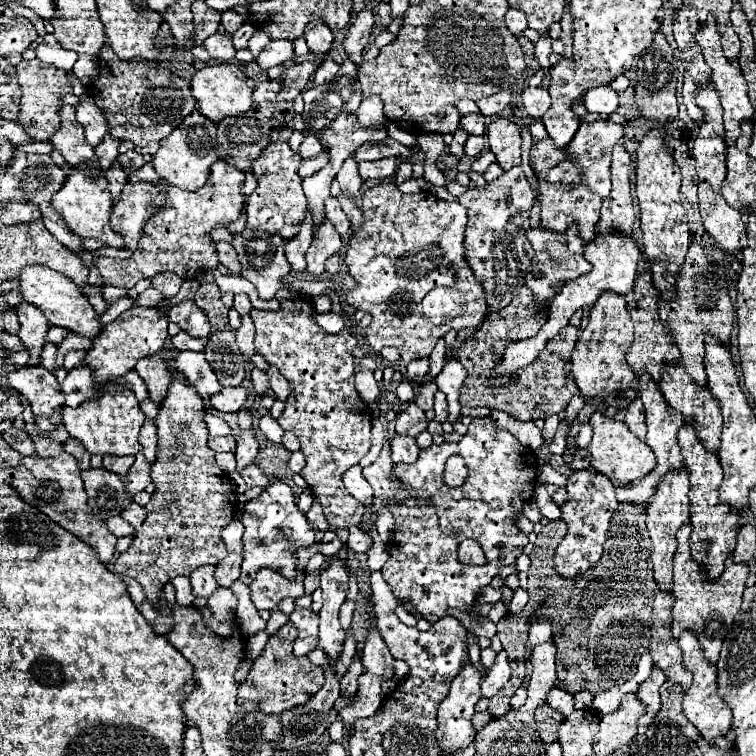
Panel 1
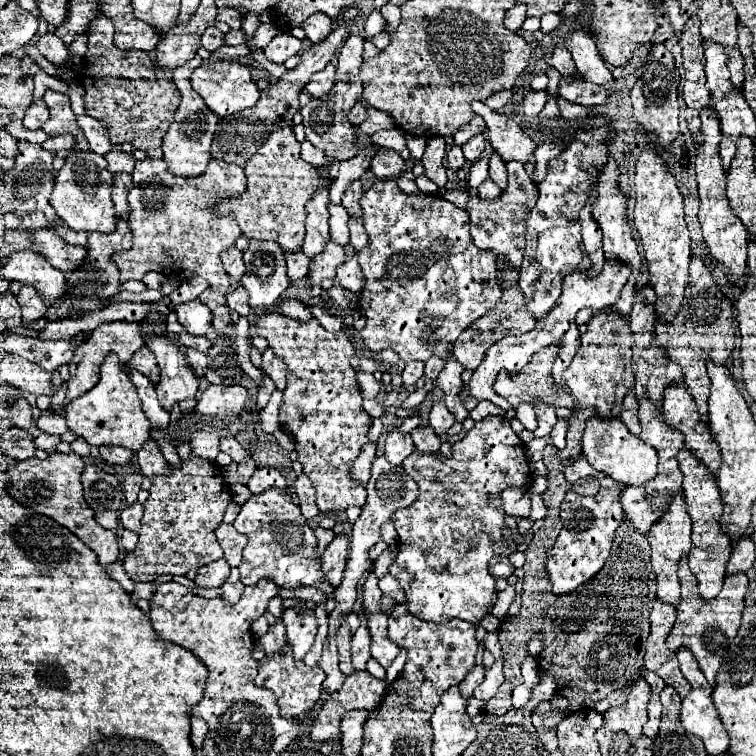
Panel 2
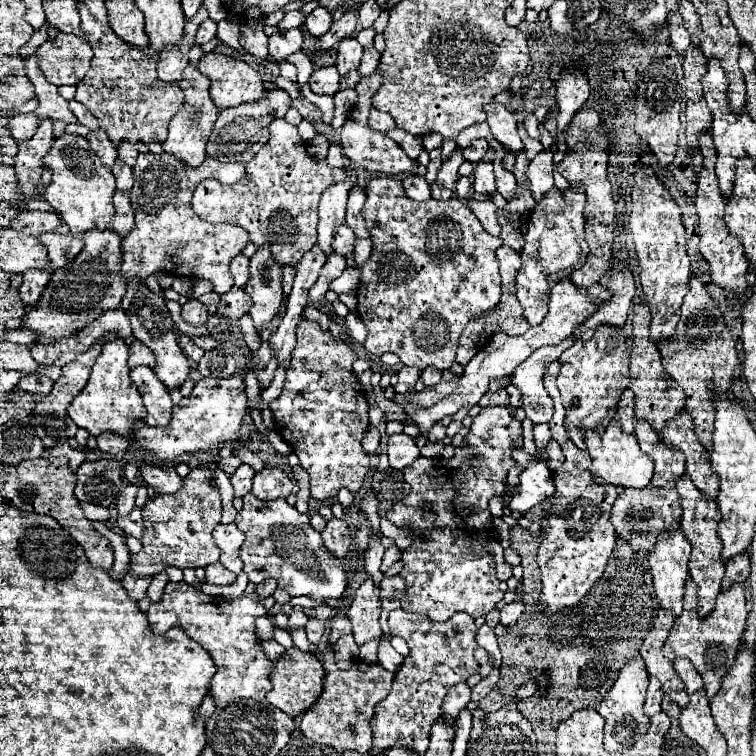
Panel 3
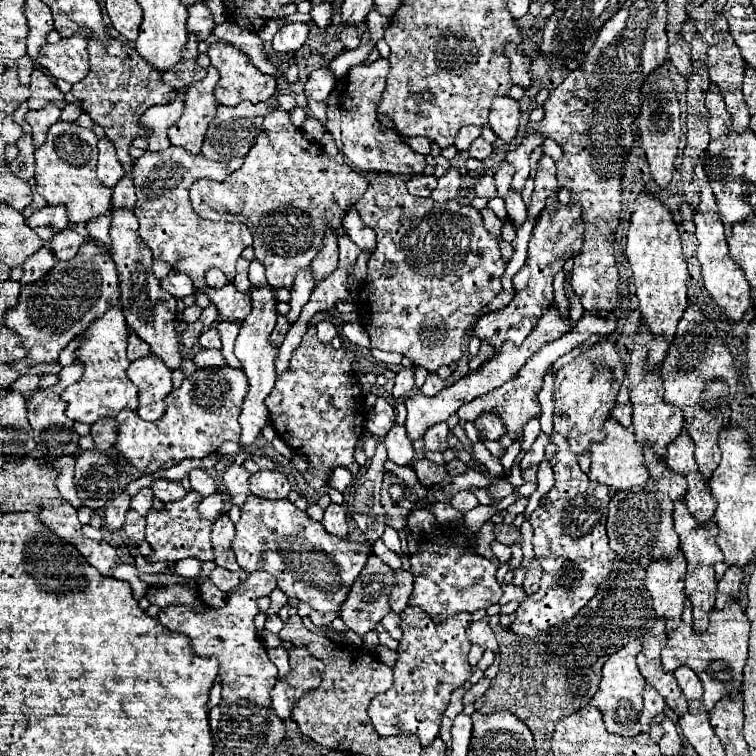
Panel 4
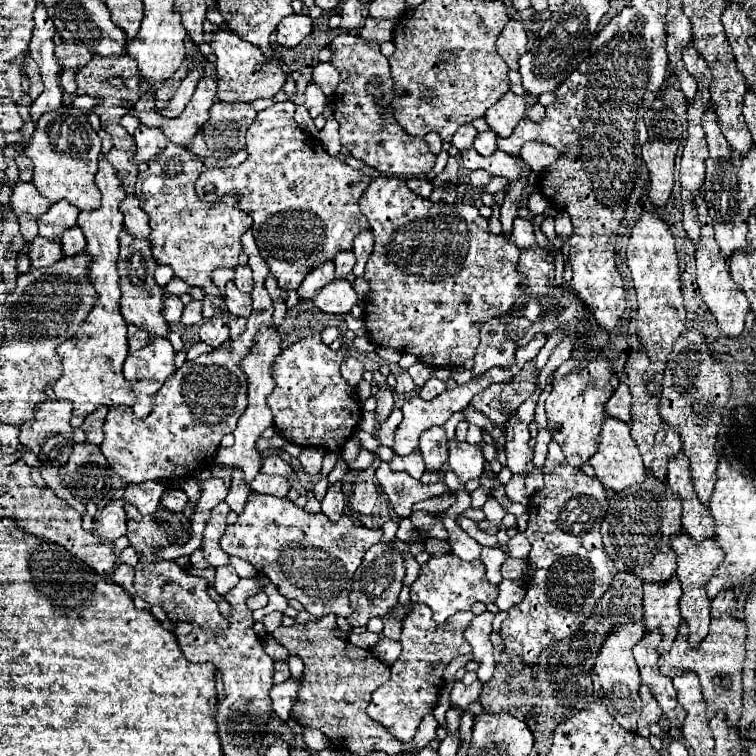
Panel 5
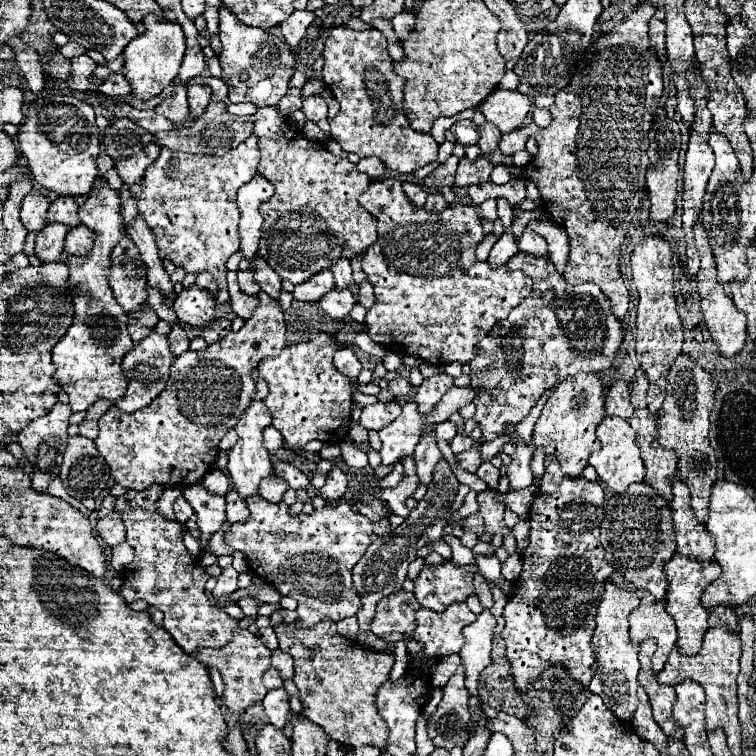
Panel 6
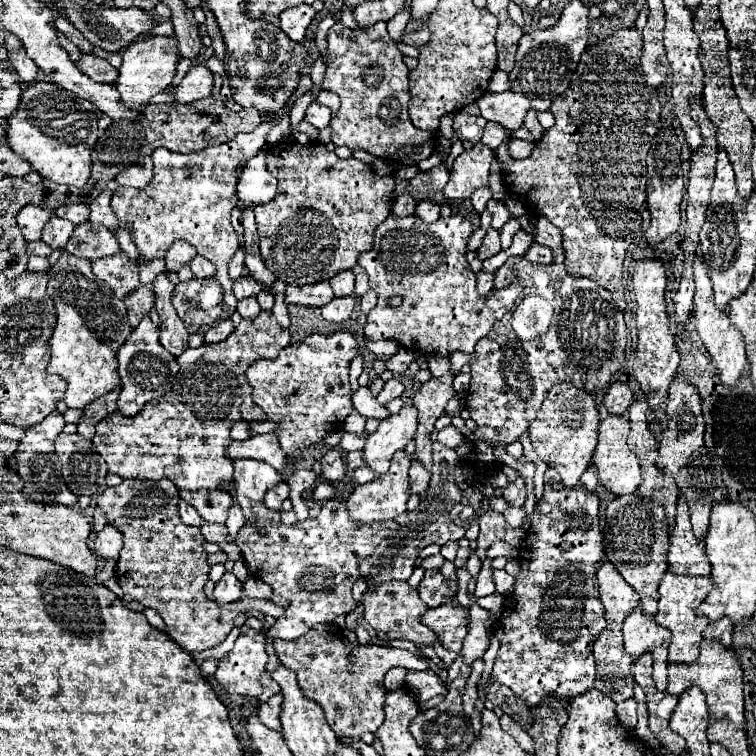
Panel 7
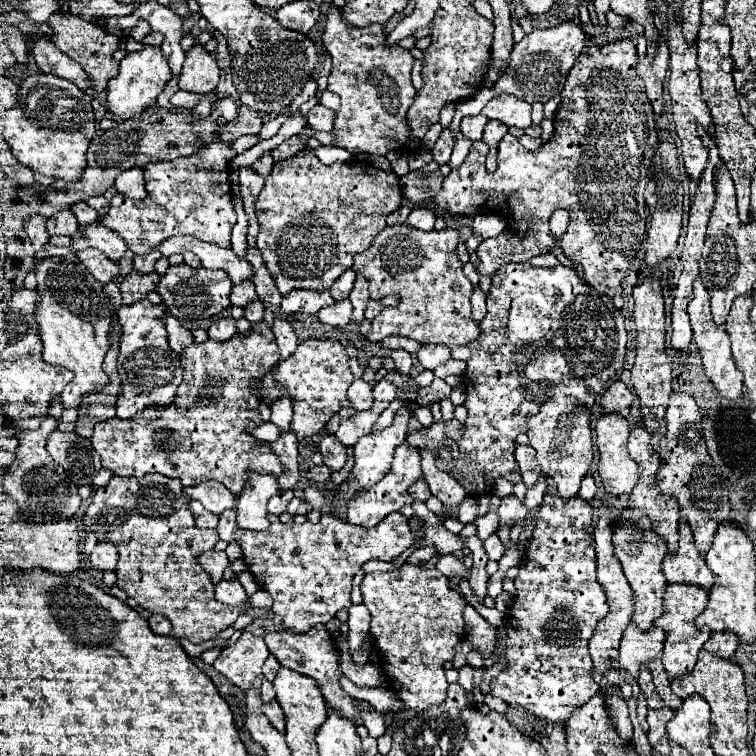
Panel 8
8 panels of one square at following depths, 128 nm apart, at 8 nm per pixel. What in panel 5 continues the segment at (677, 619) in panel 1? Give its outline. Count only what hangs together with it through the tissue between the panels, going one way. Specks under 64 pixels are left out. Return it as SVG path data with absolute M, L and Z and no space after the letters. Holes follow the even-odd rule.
M722 614L720 618L712 618L710 632L700 642L698 648L692 648L688 644L687 625L686 622L682 622L672 648L658 660L660 672L668 678L676 678L686 670L696 672L702 684L702 696L708 706L706 718L712 720L718 710L724 710L728 716L728 722L736 726L742 712L742 664L746 658L744 642L746 642L746 622L728 614Z

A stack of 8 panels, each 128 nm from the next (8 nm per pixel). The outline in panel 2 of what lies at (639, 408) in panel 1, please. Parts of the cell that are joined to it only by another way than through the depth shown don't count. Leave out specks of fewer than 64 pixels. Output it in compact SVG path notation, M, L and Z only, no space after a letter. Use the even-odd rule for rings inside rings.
M630 392L630 394L624 398L620 420L622 420L622 422L628 426L628 430L630 430L632 434L640 436L642 428L640 428L640 420L638 420L638 400L636 400L634 392Z

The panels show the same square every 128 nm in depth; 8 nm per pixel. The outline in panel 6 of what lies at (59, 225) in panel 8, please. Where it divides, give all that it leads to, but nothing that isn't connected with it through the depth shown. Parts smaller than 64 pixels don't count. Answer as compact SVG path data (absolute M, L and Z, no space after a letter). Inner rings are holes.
M48 224L44 226L38 234L36 234L36 246L34 246L34 254L38 256L38 260L42 262L56 262L62 256L62 248L64 248L64 236L66 236L66 228L62 224Z

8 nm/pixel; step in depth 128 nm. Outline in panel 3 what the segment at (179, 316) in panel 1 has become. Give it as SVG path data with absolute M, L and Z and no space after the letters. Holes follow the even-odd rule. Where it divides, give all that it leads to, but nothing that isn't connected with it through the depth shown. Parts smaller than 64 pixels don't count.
M188 300L182 304L182 318L192 326L202 326L208 320L208 310L200 300Z

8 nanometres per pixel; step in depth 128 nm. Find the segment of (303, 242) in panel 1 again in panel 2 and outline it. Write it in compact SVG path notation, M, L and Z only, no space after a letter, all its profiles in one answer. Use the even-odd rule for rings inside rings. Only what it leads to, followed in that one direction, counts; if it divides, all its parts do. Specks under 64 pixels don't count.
M302 250L288 252L288 254L286 254L286 262L288 262L288 276L290 276L294 282L306 278L306 272L308 272L308 264L310 264L310 260L304 260Z

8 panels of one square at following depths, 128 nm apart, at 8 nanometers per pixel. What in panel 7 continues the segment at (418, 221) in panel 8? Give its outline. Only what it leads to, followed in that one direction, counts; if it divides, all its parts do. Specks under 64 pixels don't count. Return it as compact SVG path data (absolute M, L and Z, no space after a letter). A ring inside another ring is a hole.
M422 200L418 206L416 206L416 216L426 220L426 222L434 222L440 218L440 204L432 202L432 200Z

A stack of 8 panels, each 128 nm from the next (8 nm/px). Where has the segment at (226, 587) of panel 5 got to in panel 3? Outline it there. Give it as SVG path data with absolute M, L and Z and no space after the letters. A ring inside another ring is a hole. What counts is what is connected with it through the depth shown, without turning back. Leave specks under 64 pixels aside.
M214 562L210 566L204 568L206 570L206 576L204 576L204 582L208 584L218 584L218 586L226 586L226 584L232 584L236 580L236 574L226 570L220 562Z

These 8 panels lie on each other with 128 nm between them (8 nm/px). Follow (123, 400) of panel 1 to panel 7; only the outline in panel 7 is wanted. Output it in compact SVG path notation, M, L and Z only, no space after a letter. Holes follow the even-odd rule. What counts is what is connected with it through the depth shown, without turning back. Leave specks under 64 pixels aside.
M104 190L90 206L90 220L92 222L98 222L102 226L108 226L108 230L116 232L118 230L118 218L110 206L110 198L112 198L112 192L110 190ZM60 256L50 268L48 296L56 304L58 322L52 332L50 350L52 358L48 374L58 374L68 382L64 402L68 408L84 408L106 392L120 388L116 352L128 340L132 328L128 324L126 306L120 298L112 296L102 280L92 274L92 264L80 264L76 256Z

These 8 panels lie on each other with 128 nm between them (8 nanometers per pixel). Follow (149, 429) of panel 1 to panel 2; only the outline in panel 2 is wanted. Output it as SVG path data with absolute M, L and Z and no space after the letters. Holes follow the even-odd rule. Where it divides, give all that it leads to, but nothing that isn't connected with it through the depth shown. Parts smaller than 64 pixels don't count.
M152 438L142 444L142 450L136 452L136 458L138 458L140 472L142 472L146 478L170 474L170 464L164 460L158 444L156 444Z

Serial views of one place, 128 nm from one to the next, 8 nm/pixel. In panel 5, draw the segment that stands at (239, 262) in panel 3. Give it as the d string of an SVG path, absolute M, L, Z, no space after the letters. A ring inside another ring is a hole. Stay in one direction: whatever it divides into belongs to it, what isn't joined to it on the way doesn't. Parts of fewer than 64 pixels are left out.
M238 266L236 268L236 278L234 278L234 284L238 286L240 292L246 292L250 294L252 292L252 270L250 266Z

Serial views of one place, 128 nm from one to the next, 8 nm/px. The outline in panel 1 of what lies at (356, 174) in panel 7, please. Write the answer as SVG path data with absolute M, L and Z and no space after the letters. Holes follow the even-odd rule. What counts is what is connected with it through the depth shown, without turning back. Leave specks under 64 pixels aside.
M272 142L258 160L254 160L252 170L258 178L258 188L250 194L246 212L248 212L248 226L256 230L264 230L270 234L280 234L284 240L290 240L298 234L300 224L306 216L306 196L302 190L302 178L298 176L298 166L302 158L300 154L292 152L288 142Z

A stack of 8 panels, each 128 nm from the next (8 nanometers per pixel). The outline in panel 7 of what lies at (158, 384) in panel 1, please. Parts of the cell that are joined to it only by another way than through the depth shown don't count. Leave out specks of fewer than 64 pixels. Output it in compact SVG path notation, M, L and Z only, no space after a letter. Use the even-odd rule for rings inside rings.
M152 284L148 286L140 286L138 292L132 292L132 296L128 296L128 300L124 300L126 310L128 310L128 322L132 328L138 326L138 322L142 318L146 318L150 314L150 310L154 308L154 296L152 296Z

